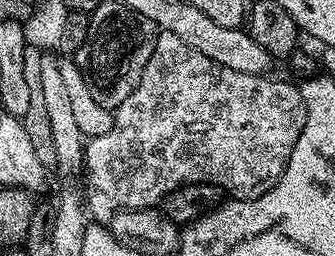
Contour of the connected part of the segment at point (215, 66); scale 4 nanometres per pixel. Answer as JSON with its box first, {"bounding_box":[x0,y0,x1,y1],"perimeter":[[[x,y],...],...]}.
{"bounding_box":[84,31,307,222],"perimeter":[[[163,31],[159,34],[156,45],[152,49],[152,57],[148,57],[148,65],[144,65],[144,73],[140,77],[140,85],[128,93],[128,97],[114,111],[114,124],[104,137],[96,137],[86,144],[86,161],[84,164],[84,202],[88,208],[88,215],[93,222],[106,219],[114,207],[142,207],[142,203],[154,203],[166,187],[174,187],[178,179],[214,179],[214,183],[226,183],[230,191],[238,191],[238,195],[255,195],[260,197],[271,191],[280,181],[288,161],[292,157],[292,149],[296,149],[296,141],[300,141],[300,133],[304,133],[306,124],[307,96],[304,97],[290,83],[282,79],[270,79],[266,75],[253,75],[252,73],[236,73],[236,69],[228,69],[212,57],[204,57],[192,45],[184,45],[180,37],[173,35],[171,31]]]}

